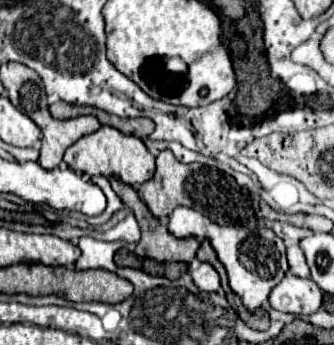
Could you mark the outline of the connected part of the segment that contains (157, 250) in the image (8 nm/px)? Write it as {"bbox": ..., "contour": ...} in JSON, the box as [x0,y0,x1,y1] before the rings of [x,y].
{"bbox":[110,177,198,263],"contour":[[[110,177],[110,183],[112,183],[116,195],[122,199],[122,203],[134,211],[134,215],[140,223],[142,239],[138,241],[136,251],[134,251],[138,257],[150,257],[158,263],[166,263],[166,261],[190,263],[196,257],[198,241],[194,237],[190,237],[190,239],[172,237],[168,233],[168,229],[148,211],[144,201],[138,197],[138,193],[130,185],[124,185],[124,183],[116,181],[114,177]]]}

